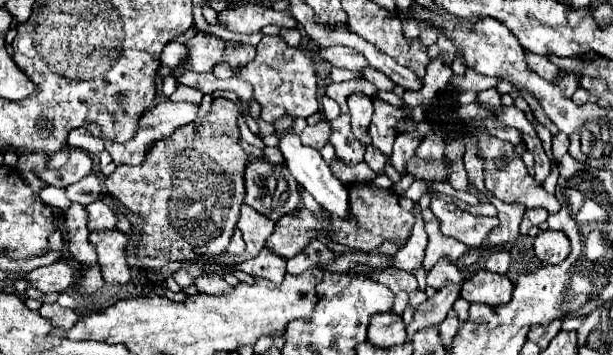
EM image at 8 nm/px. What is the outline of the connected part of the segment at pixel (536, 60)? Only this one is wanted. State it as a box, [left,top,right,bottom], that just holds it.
[525,50,559,80]

